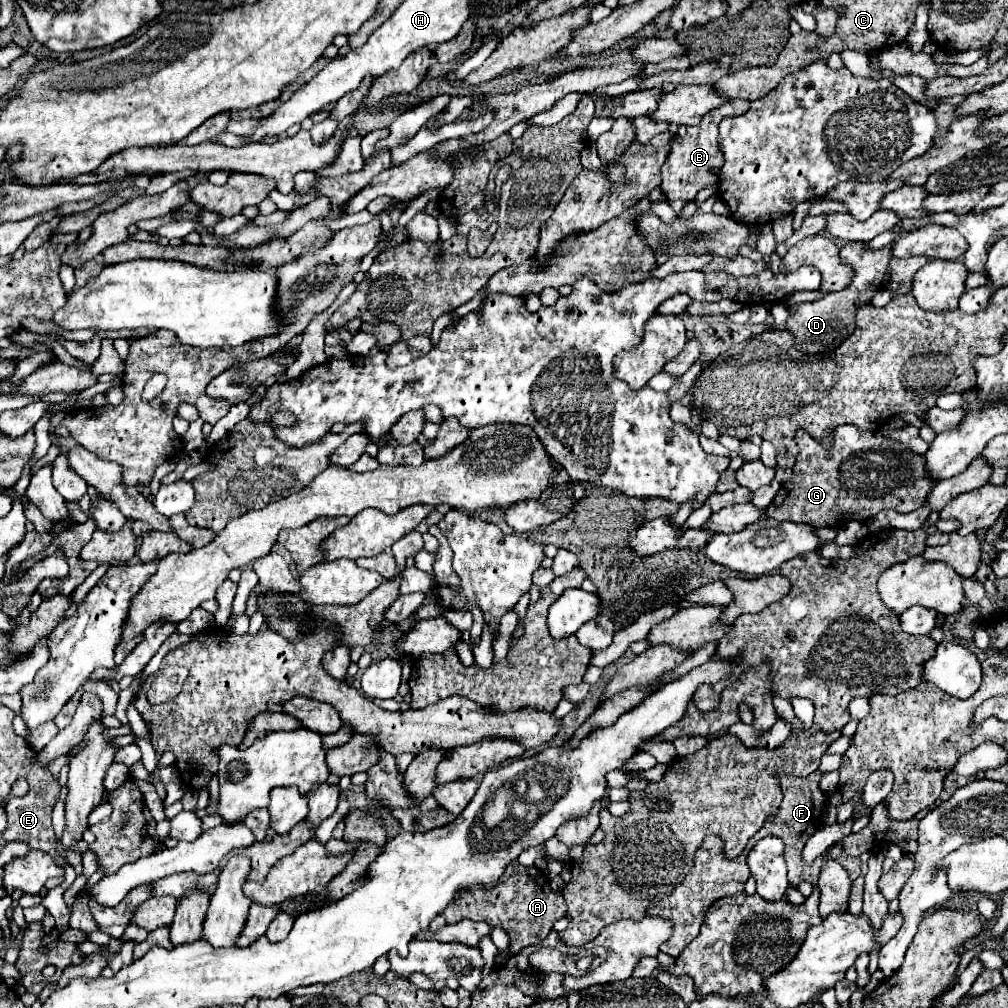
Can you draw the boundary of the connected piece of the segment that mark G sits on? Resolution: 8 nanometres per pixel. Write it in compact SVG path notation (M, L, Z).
M840 425L830 431L832 447L824 447L822 441L812 439L808 431L796 431L798 457L794 465L792 479L784 483L774 497L772 505L768 505L768 517L776 521L792 521L792 523L812 523L818 527L844 527L848 521L866 521L882 509L894 509L898 513L910 513L924 505L926 493L934 487L934 481L924 473L924 461L920 455L912 453L904 445L886 439L882 433L858 431L854 425Z

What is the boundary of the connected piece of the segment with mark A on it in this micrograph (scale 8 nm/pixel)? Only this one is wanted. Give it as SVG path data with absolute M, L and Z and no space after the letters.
M518 861L510 863L500 881L486 893L480 895L478 889L468 891L468 895L460 895L452 905L444 909L446 923L458 923L460 919L472 919L472 921L486 921L490 927L502 927L512 943L510 953L516 953L524 949L526 945L540 943L552 929L554 921L562 919L566 915L566 903L564 895L560 891L550 889L550 879L536 867L524 867Z

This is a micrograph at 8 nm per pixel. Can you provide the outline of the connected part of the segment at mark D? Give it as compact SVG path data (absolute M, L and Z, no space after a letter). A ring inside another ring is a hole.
M846 243L840 249L840 257L854 267L854 279L850 285L838 293L828 293L824 299L814 303L800 303L792 307L792 317L786 321L788 331L794 333L794 345L802 353L830 353L834 351L856 327L852 323L856 319L858 307L870 303L876 291L884 285L884 275L888 271L888 263L892 259L892 249L882 247L882 251L868 251L864 243Z

